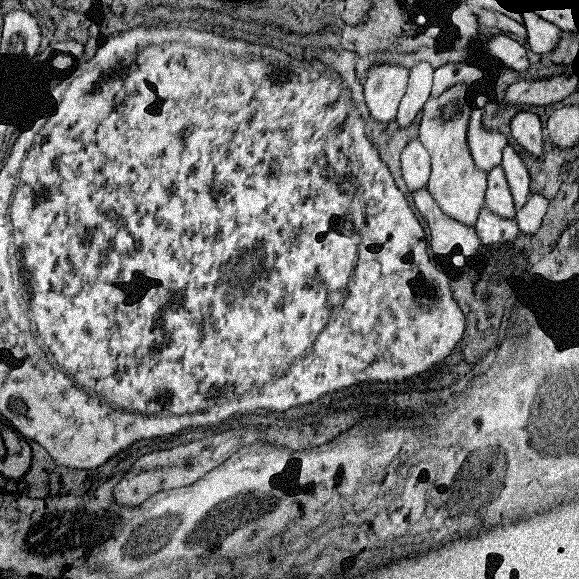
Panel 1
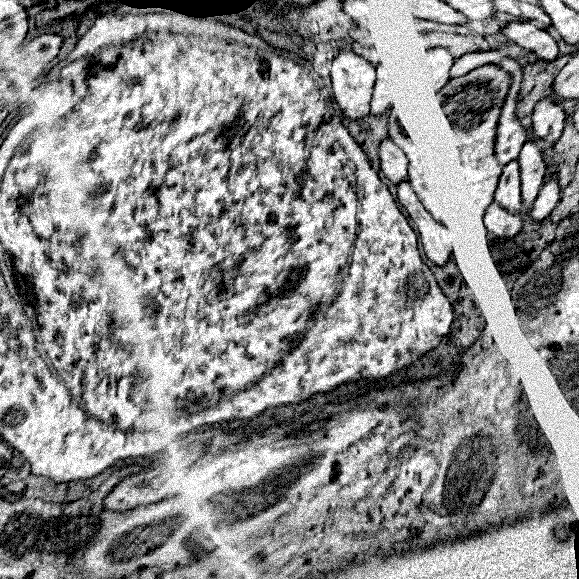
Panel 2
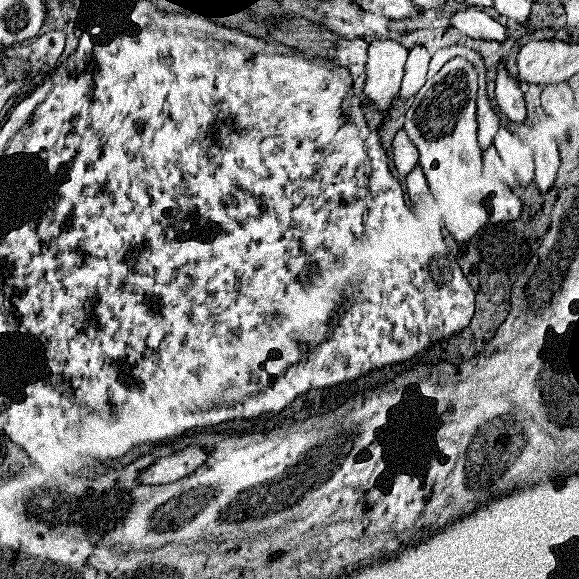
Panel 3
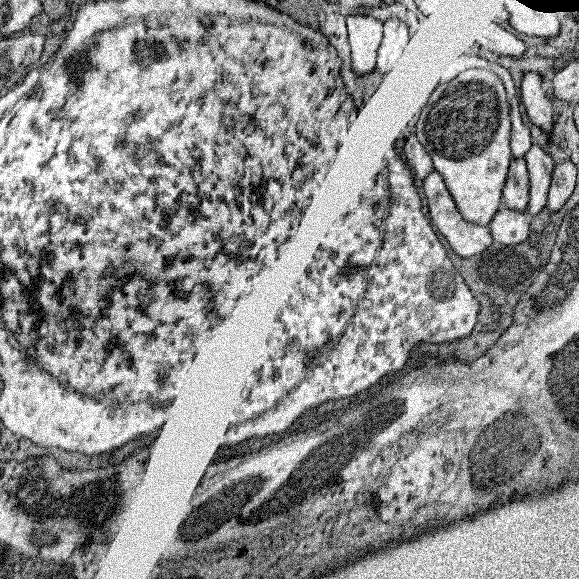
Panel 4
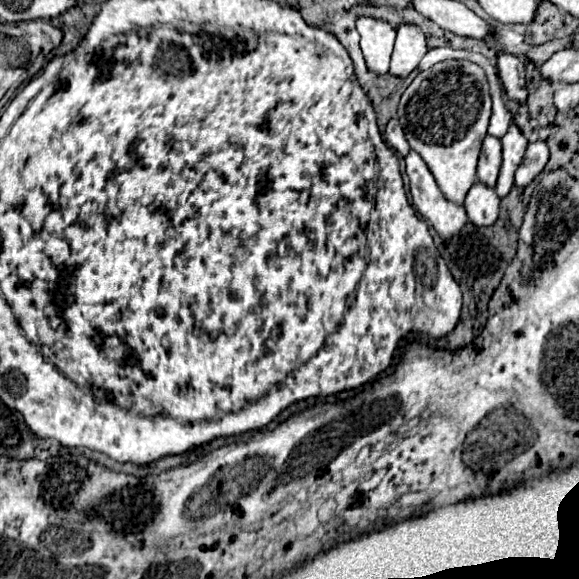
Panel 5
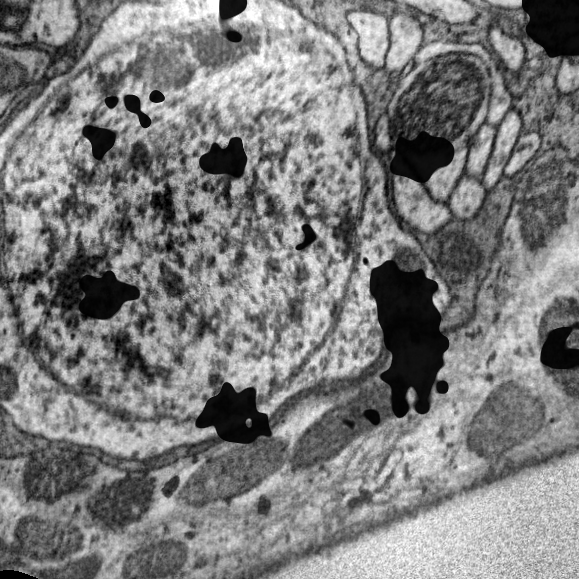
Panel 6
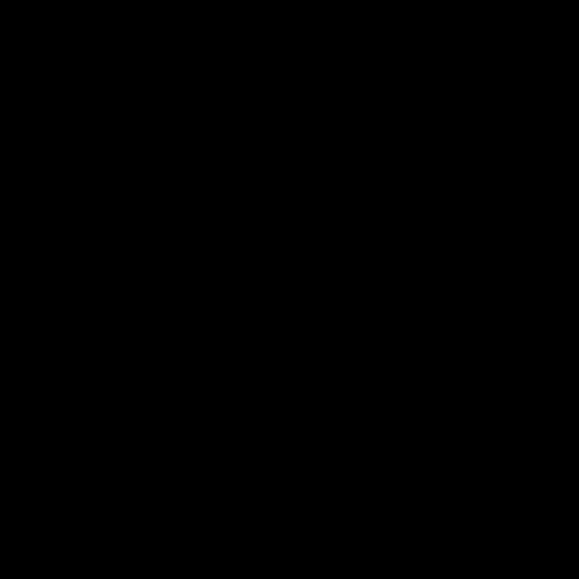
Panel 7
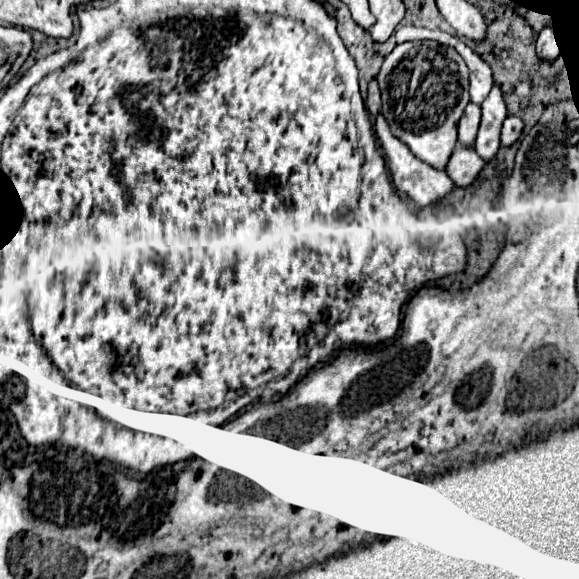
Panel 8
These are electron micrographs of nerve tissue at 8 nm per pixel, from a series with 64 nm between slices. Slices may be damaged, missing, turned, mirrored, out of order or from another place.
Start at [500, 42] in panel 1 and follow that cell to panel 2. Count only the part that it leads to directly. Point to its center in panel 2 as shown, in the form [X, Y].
[524, 33]

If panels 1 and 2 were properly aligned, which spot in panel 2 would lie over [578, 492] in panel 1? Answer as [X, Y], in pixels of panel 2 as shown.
[551, 510]

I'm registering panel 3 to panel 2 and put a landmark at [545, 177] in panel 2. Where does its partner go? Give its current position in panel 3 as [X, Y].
[541, 156]

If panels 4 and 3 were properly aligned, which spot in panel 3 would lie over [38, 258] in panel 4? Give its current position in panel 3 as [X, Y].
[54, 275]

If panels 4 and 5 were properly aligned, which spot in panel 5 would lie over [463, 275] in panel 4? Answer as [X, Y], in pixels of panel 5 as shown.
[446, 266]

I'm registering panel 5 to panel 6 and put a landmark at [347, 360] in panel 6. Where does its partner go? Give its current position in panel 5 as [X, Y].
[350, 362]

